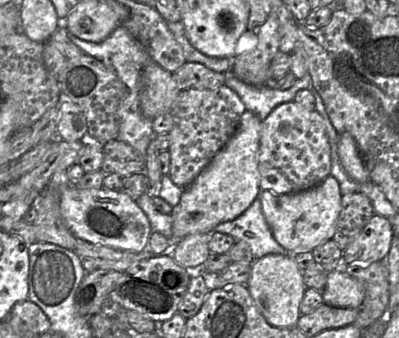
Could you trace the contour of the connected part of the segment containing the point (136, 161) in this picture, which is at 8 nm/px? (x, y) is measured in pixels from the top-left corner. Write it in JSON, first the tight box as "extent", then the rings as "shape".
{"extent":[101,139,145,176],"shape":[[[117,139],[111,140],[103,145],[101,170],[104,174],[117,173],[120,176],[145,173],[145,158],[129,144]]]}

